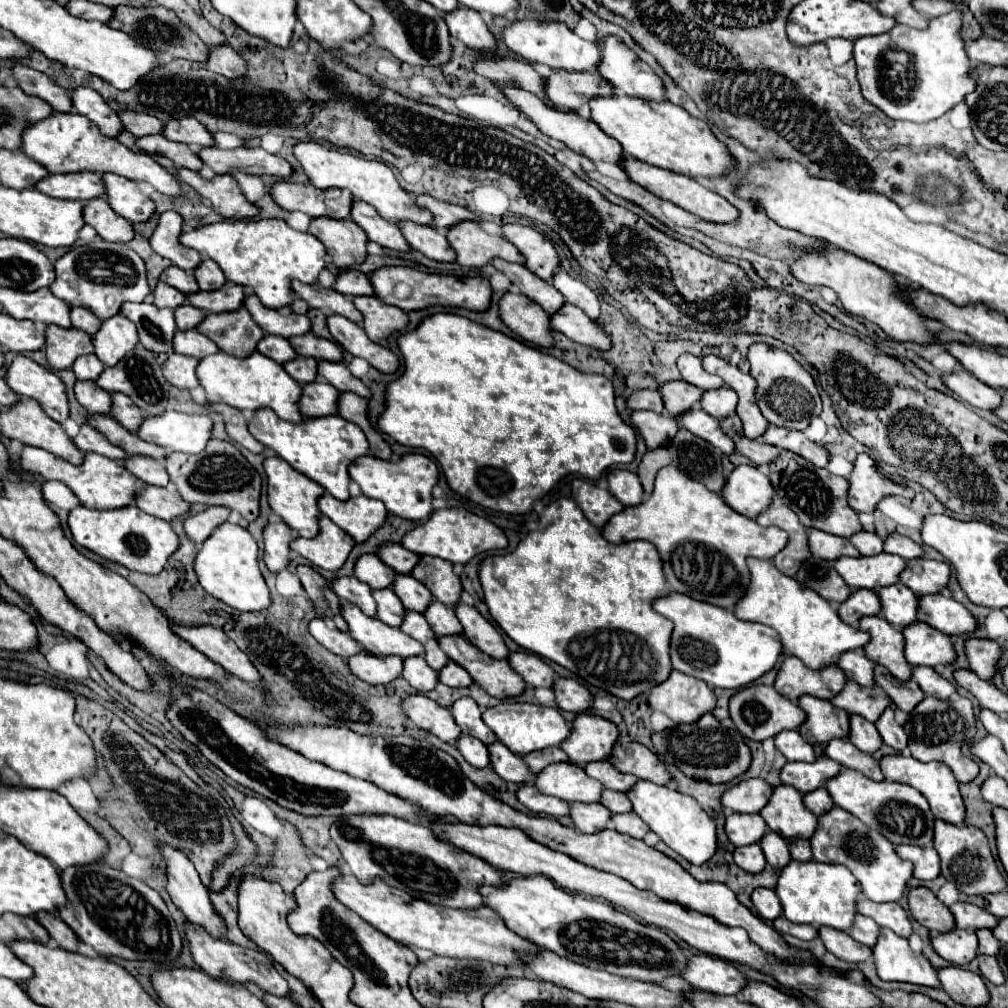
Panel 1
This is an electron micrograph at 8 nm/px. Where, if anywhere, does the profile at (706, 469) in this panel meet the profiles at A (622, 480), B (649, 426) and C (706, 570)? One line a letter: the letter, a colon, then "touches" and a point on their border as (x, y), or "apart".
A: touches (641, 484)
B: touches (664, 444)
C: touches (684, 474)

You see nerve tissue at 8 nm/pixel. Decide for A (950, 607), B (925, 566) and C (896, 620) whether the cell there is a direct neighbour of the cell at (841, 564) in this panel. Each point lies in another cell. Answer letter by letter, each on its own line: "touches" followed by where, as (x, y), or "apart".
A: apart
B: touches (902, 571)
C: touches (886, 586)

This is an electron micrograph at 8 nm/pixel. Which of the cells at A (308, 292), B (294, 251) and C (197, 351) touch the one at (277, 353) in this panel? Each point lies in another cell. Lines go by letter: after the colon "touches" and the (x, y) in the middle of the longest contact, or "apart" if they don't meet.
A: apart
B: apart
C: apart

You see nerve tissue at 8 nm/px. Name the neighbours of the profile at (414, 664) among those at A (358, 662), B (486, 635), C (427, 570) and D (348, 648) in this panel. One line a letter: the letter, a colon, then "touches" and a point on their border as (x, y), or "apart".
A: touches (402, 667)
B: apart
C: apart
D: apart

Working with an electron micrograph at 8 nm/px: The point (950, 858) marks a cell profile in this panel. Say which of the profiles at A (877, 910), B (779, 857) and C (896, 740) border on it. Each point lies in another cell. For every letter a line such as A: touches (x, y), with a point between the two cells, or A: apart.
A: apart
B: apart
C: apart

